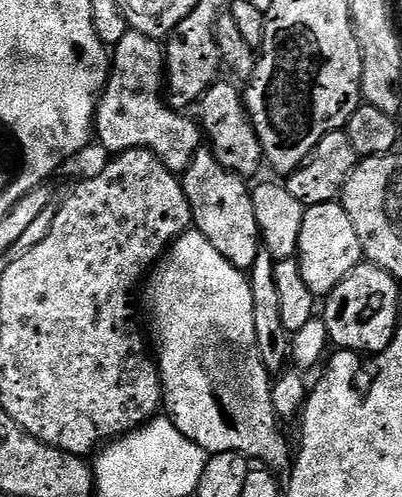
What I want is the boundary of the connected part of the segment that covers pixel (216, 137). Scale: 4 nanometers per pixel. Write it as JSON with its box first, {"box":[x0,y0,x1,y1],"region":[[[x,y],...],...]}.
{"box":[201,80,264,176],"region":[[[217,80],[203,93],[201,107],[203,106],[203,118],[201,117],[201,130],[211,143],[209,149],[214,154],[216,161],[226,170],[240,176],[255,174],[259,170],[259,162],[264,161],[263,149],[259,138],[255,135],[255,129],[251,123],[251,115],[247,113],[244,95],[231,82]]]}

